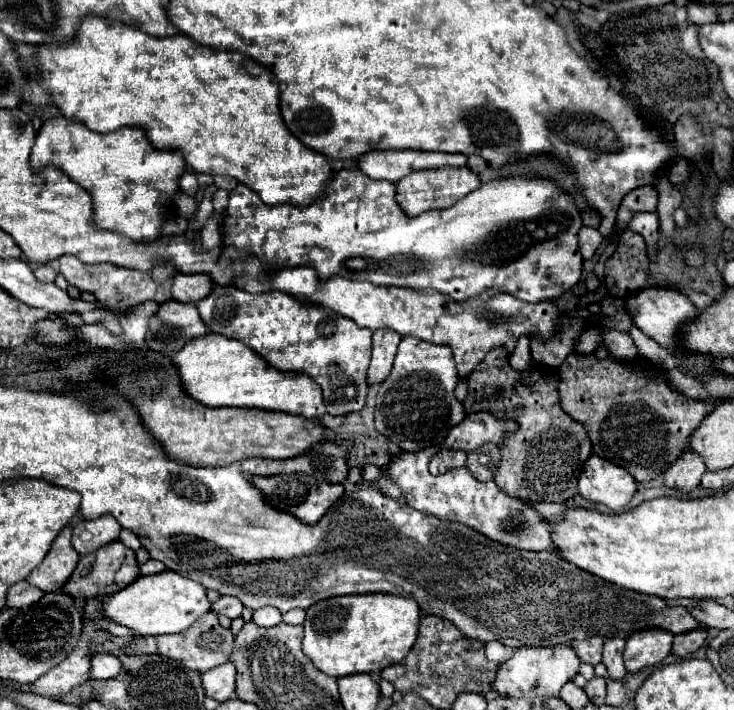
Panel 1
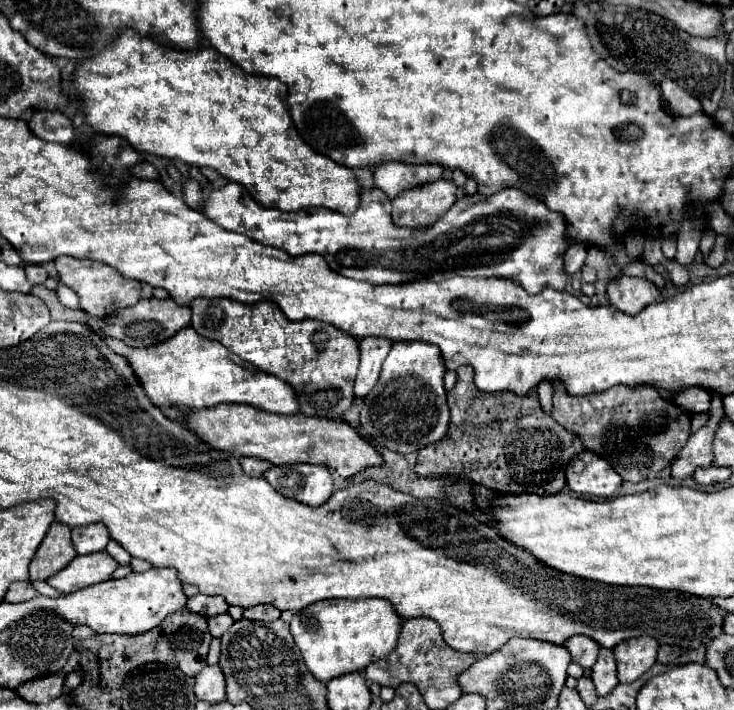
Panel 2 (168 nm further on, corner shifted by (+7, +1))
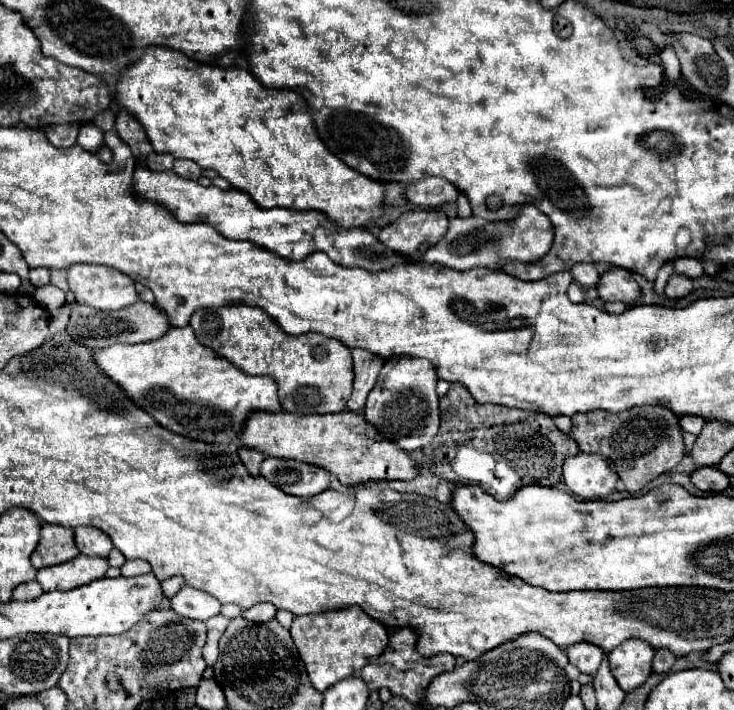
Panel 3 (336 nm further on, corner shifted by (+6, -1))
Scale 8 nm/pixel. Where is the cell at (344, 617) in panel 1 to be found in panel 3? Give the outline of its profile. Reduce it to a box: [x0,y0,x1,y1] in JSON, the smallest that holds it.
[290,605,388,691]

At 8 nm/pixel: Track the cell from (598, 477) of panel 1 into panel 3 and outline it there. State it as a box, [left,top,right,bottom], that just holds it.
[562,453,618,499]

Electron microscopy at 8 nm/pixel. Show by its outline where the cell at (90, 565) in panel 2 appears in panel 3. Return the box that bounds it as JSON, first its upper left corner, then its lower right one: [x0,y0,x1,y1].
[36,555,108,591]

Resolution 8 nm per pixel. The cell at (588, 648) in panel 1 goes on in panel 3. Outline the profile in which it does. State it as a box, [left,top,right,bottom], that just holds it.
[566,641,604,675]

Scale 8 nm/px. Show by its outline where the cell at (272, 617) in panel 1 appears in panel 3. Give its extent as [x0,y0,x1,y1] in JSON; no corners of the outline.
[242,603,276,623]

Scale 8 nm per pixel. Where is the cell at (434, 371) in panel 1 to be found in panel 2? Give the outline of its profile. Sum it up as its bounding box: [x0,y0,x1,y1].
[361,343,449,455]

